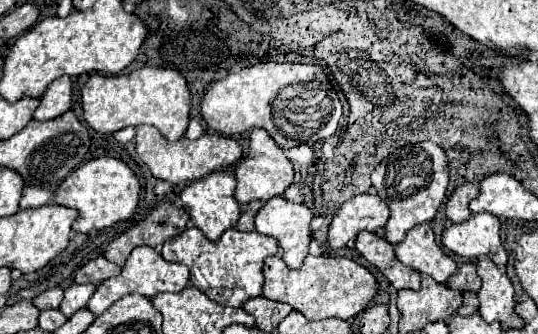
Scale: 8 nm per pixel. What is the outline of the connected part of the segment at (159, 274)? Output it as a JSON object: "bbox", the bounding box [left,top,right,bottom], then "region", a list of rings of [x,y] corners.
{"bbox":[86,245,190,317],"region":[[[142,245],[142,247],[136,247],[130,253],[130,257],[126,259],[120,275],[110,277],[110,279],[102,281],[96,287],[96,293],[90,297],[90,301],[88,301],[86,307],[98,317],[98,315],[102,315],[106,309],[110,309],[118,299],[122,299],[128,293],[140,293],[140,295],[152,299],[154,295],[164,293],[164,291],[168,291],[168,293],[180,293],[188,285],[188,281],[190,281],[190,277],[188,277],[188,269],[184,265],[180,265],[180,263],[168,263],[152,247]]]}

